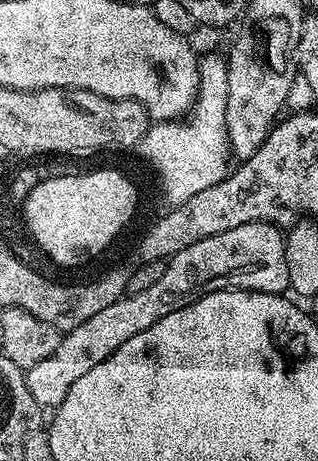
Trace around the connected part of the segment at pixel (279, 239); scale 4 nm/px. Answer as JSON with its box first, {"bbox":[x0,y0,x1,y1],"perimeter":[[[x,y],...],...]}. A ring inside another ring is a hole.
{"bbox":[25,222,288,408],"perimeter":[[[274,222],[241,224],[237,228],[229,228],[229,232],[197,240],[197,244],[189,244],[189,248],[181,248],[181,252],[171,255],[162,277],[145,292],[126,293],[109,304],[109,308],[101,308],[101,312],[85,320],[85,324],[77,324],[77,328],[66,331],[60,337],[53,356],[41,360],[41,364],[33,364],[33,368],[25,371],[27,387],[41,408],[54,408],[65,400],[69,388],[73,388],[73,384],[77,384],[85,372],[97,368],[101,360],[113,356],[113,352],[117,352],[125,340],[137,336],[137,332],[145,332],[145,328],[153,328],[157,320],[165,320],[169,312],[177,312],[177,308],[185,308],[198,298],[218,290],[283,294],[288,287],[285,234]]]}

